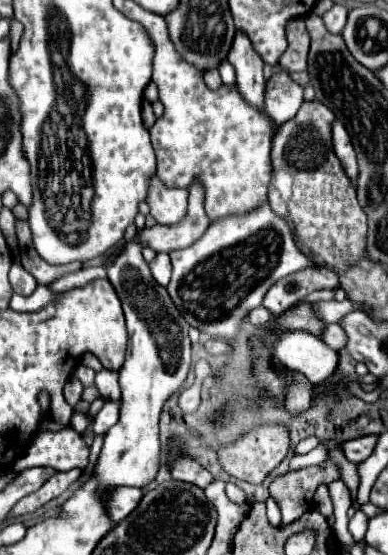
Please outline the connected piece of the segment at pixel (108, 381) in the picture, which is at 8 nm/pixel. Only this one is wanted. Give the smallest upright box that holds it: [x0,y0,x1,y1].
[96,369,120,399]

